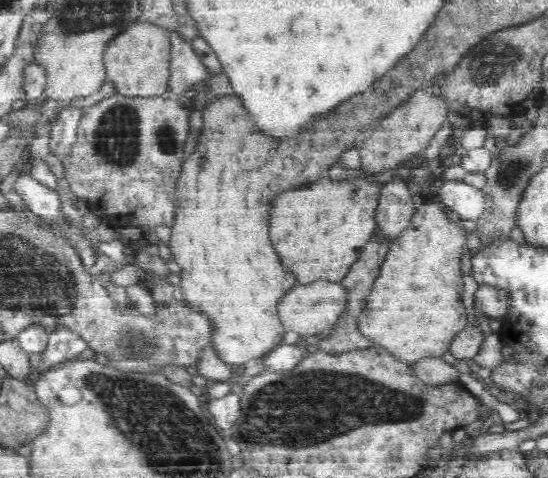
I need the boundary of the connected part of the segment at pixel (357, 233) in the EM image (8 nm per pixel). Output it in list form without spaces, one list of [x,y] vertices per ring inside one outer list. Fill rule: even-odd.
[[[328,177],[282,195],[274,203],[272,227],[292,225],[294,229],[270,229],[270,239],[280,263],[290,269],[298,283],[310,285],[316,279],[342,282],[350,271],[350,263],[356,263],[365,245],[375,233],[375,211],[380,197],[381,179],[352,178],[335,181]]]

